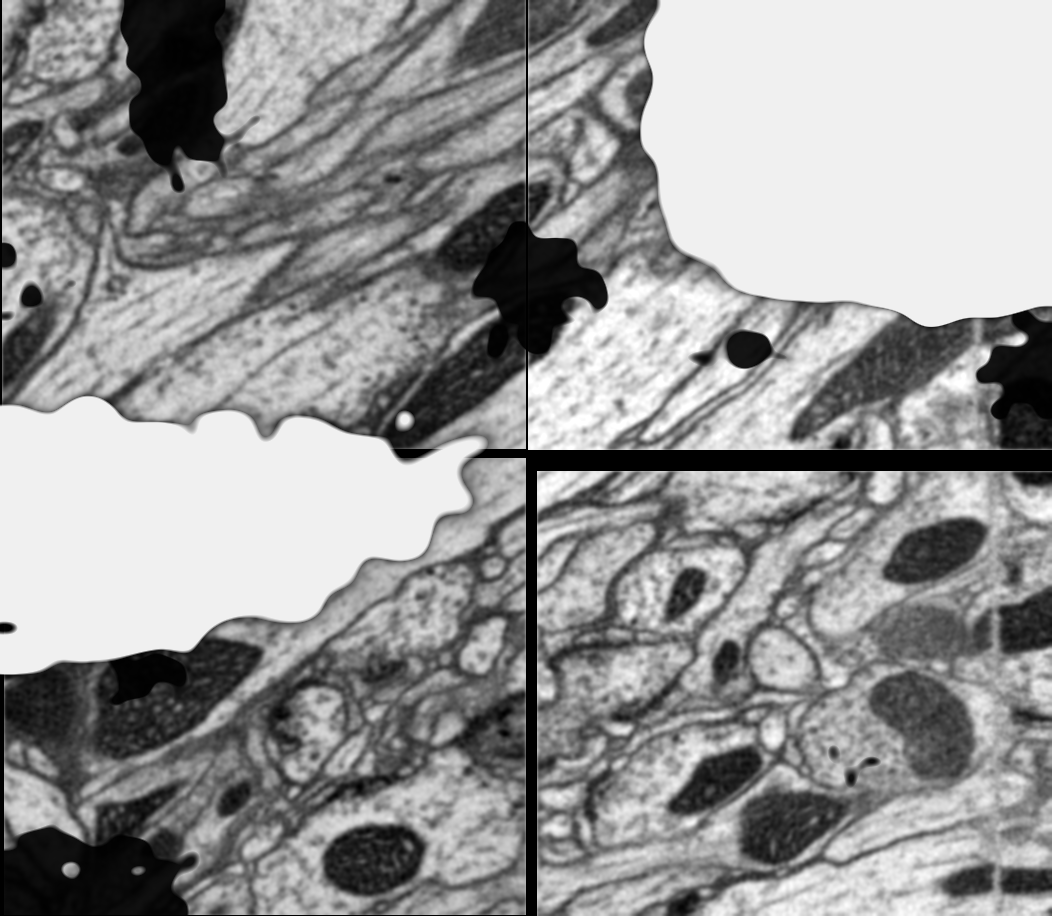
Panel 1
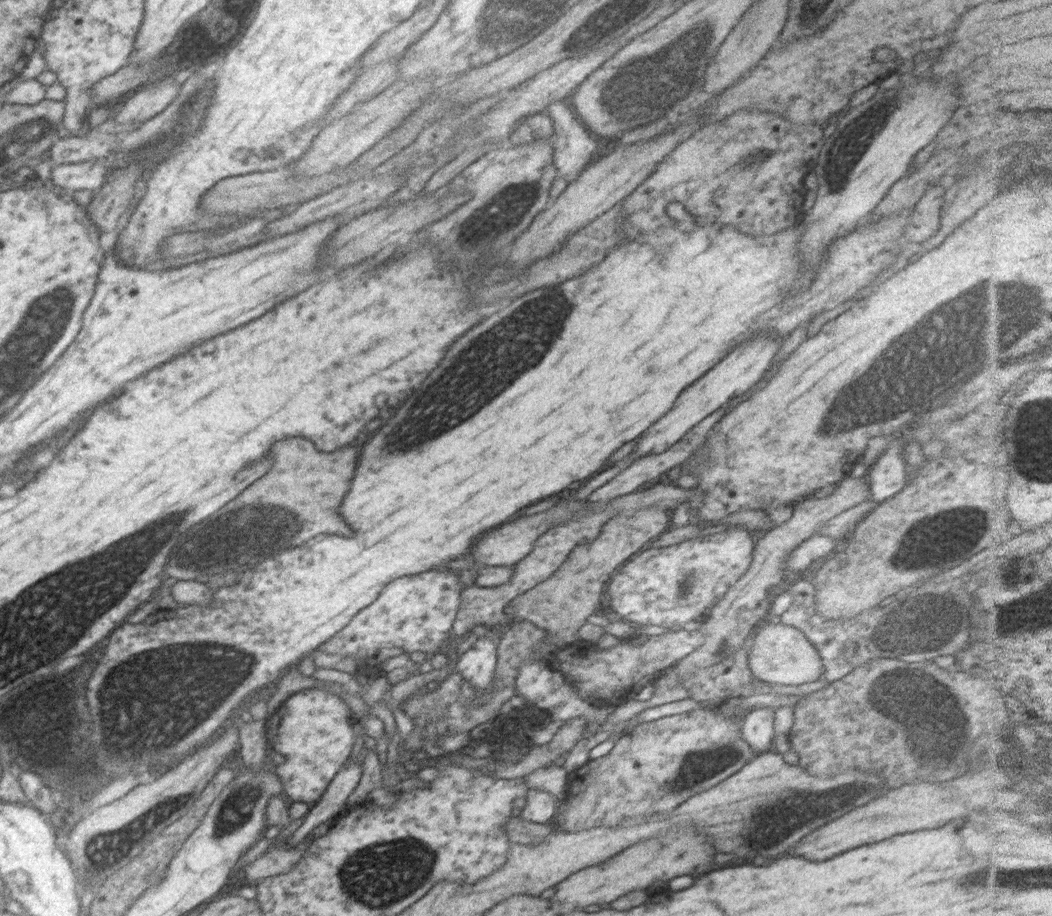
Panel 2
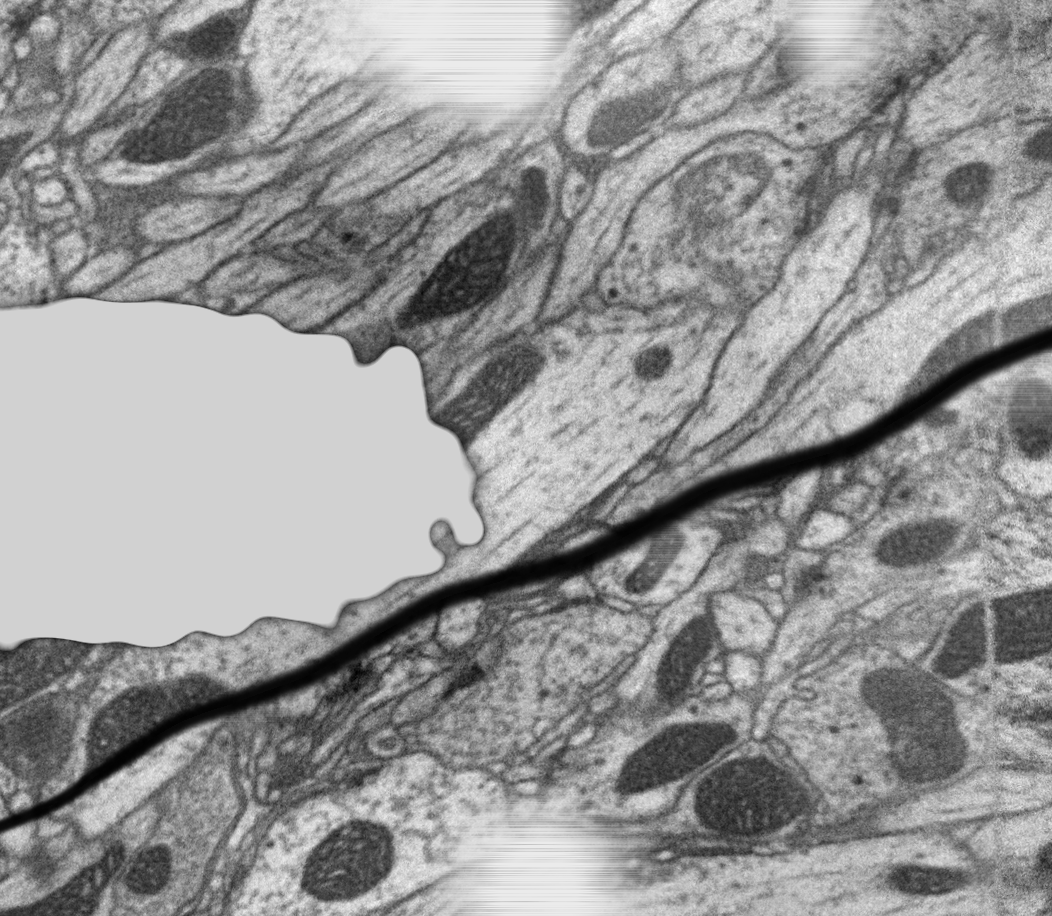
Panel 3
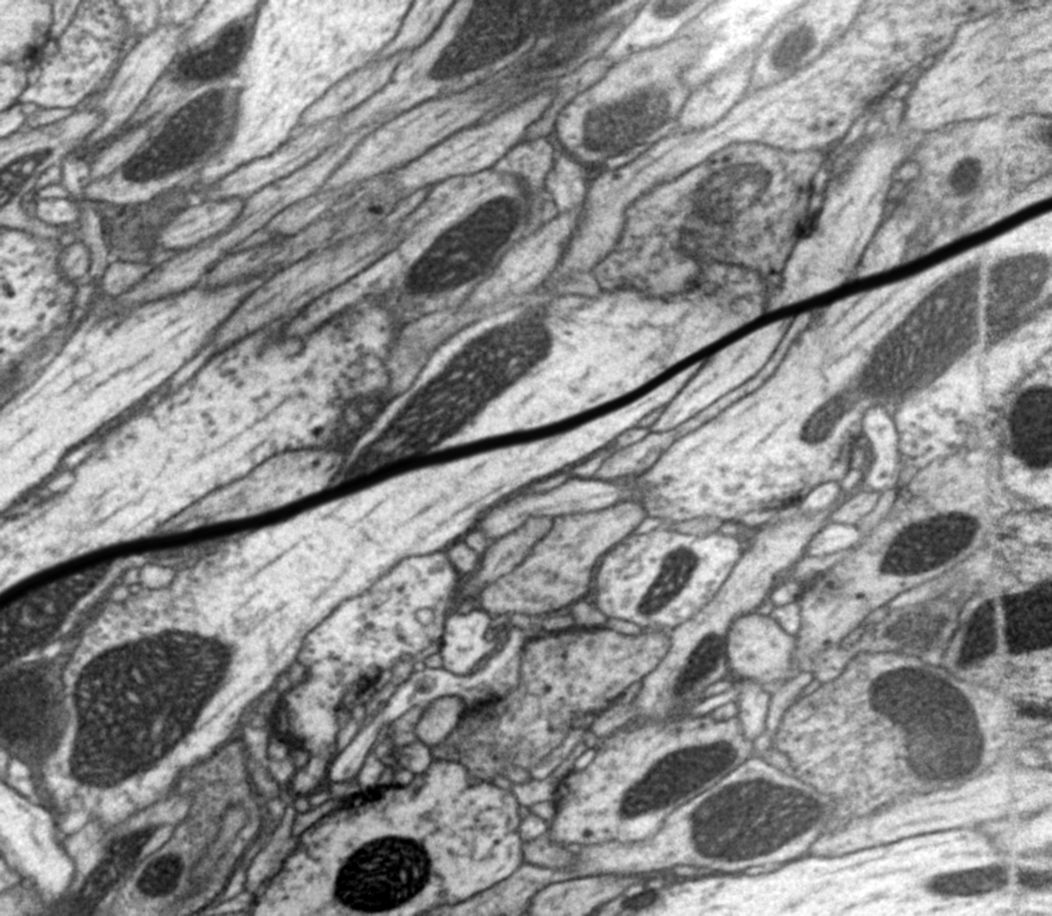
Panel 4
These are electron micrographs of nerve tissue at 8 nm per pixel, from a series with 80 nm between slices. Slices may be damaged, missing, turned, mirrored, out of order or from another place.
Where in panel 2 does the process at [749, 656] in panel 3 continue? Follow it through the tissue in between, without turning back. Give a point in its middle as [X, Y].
[757, 727]

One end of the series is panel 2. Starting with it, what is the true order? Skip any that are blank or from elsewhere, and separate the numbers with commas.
2, 1, 4, 3

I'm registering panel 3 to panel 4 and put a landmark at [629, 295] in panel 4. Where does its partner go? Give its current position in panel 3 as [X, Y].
[627, 296]

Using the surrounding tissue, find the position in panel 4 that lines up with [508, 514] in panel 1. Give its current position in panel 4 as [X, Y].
[485, 499]

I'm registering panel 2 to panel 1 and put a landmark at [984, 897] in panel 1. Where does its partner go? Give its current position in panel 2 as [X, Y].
[979, 898]

